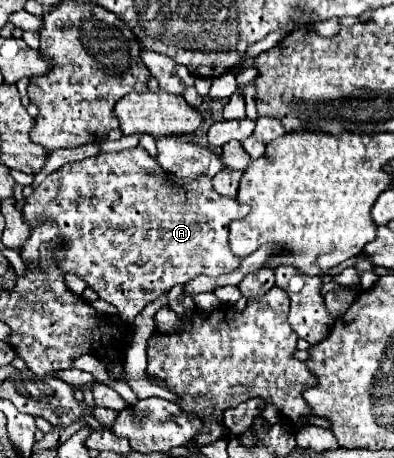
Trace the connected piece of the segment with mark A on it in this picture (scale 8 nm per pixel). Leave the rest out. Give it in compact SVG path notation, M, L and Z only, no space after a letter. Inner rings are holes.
M131 148L131 150L123 150L123 152L104 153L101 152L93 158L85 158L81 162L71 162L71 164L65 164L61 166L59 170L51 172L35 190L33 194L25 200L23 204L23 216L29 220L29 222L35 222L37 226L31 230L31 236L29 240L23 244L21 248L21 258L27 266L37 266L41 256L39 256L39 250L43 244L49 244L51 246L51 256L53 256L53 262L57 264L57 268L61 268L63 274L67 272L73 272L77 276L81 276L89 288L93 288L101 300L113 304L117 310L119 310L119 316L123 322L133 322L135 316L141 312L141 304L149 304L153 300L157 300L161 294L169 292L173 286L177 284L185 284L189 282L193 276L197 274L207 274L207 276L221 276L225 272L233 272L237 266L239 266L239 258L231 252L229 248L229 224L233 218L241 218L241 216L247 215L251 208L245 204L239 204L236 198L223 198L221 194L217 194L211 186L211 178L209 176L199 176L195 180L181 180L177 176L173 176L171 172L165 172L159 168L159 164L155 162L155 158L145 150L145 148ZM55 238L61 238L61 244L53 244Z

